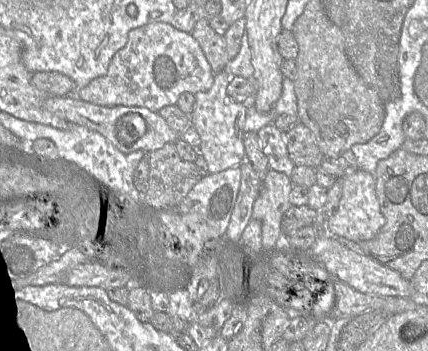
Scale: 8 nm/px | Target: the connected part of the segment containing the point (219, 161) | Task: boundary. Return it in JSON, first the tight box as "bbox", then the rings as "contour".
{"bbox":[190,71,247,174],"contour":[[[226,71],[214,74],[212,87],[205,92],[197,92],[190,123],[200,137],[199,154],[207,162],[209,173],[215,174],[229,168],[239,167],[246,157],[244,146],[244,124],[247,107],[233,101],[227,94],[231,75]]]}

